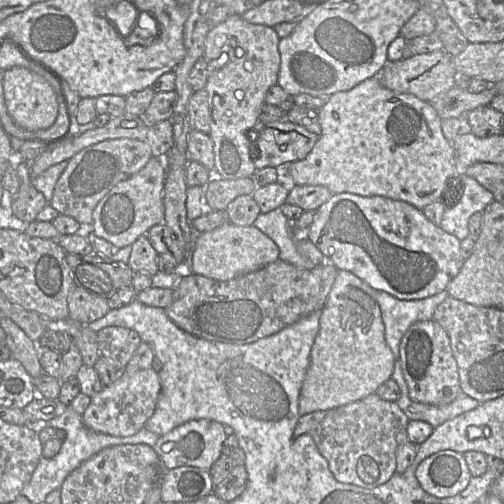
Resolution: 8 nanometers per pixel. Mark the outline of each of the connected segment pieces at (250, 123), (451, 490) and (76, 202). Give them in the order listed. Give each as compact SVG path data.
M232 14L224 22L210 28L204 43L203 58L208 65L208 77L205 90L208 94L210 109L210 137L213 141L214 170L213 176L223 179L252 177L256 171L250 158L250 130L258 121L262 105L265 103L267 90L277 84L280 68L278 50L279 36L273 27L251 24L240 15Z
M441 450L425 458L415 476L428 494L438 498L459 494L472 478L464 455L454 450Z
M108 139L86 147L68 160L49 203L60 214L74 218L84 228L90 228L93 210L99 201L119 182L140 171L151 157L150 146L142 140Z

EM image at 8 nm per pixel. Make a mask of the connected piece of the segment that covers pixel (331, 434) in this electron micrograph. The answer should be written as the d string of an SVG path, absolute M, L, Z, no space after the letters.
M373 393L338 408L300 416L294 435L312 436L337 481L371 489L387 482L396 473L397 448L409 441L408 422L396 402Z

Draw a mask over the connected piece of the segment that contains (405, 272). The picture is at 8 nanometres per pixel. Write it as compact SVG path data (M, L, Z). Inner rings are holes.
M333 194L314 214L310 227L303 232L338 270L345 270L377 291L400 300L419 300L446 290L463 266L461 241L430 222L421 210L411 204L383 196Z

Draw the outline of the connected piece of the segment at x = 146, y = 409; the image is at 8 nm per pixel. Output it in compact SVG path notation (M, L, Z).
M158 368L121 371L118 378L91 398L82 415L84 425L94 431L112 436L127 437L139 432L154 414L161 391Z

